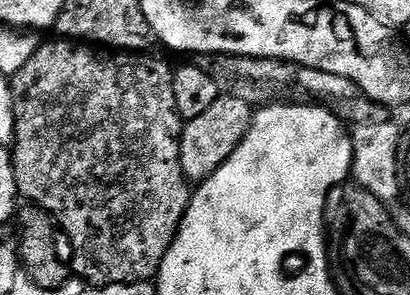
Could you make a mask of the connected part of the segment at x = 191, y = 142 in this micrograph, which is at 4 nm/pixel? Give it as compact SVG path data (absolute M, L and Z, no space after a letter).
M222 94L206 114L198 114L198 118L187 121L180 136L180 161L185 177L192 182L203 182L212 172L217 172L244 140L253 115L253 105Z

